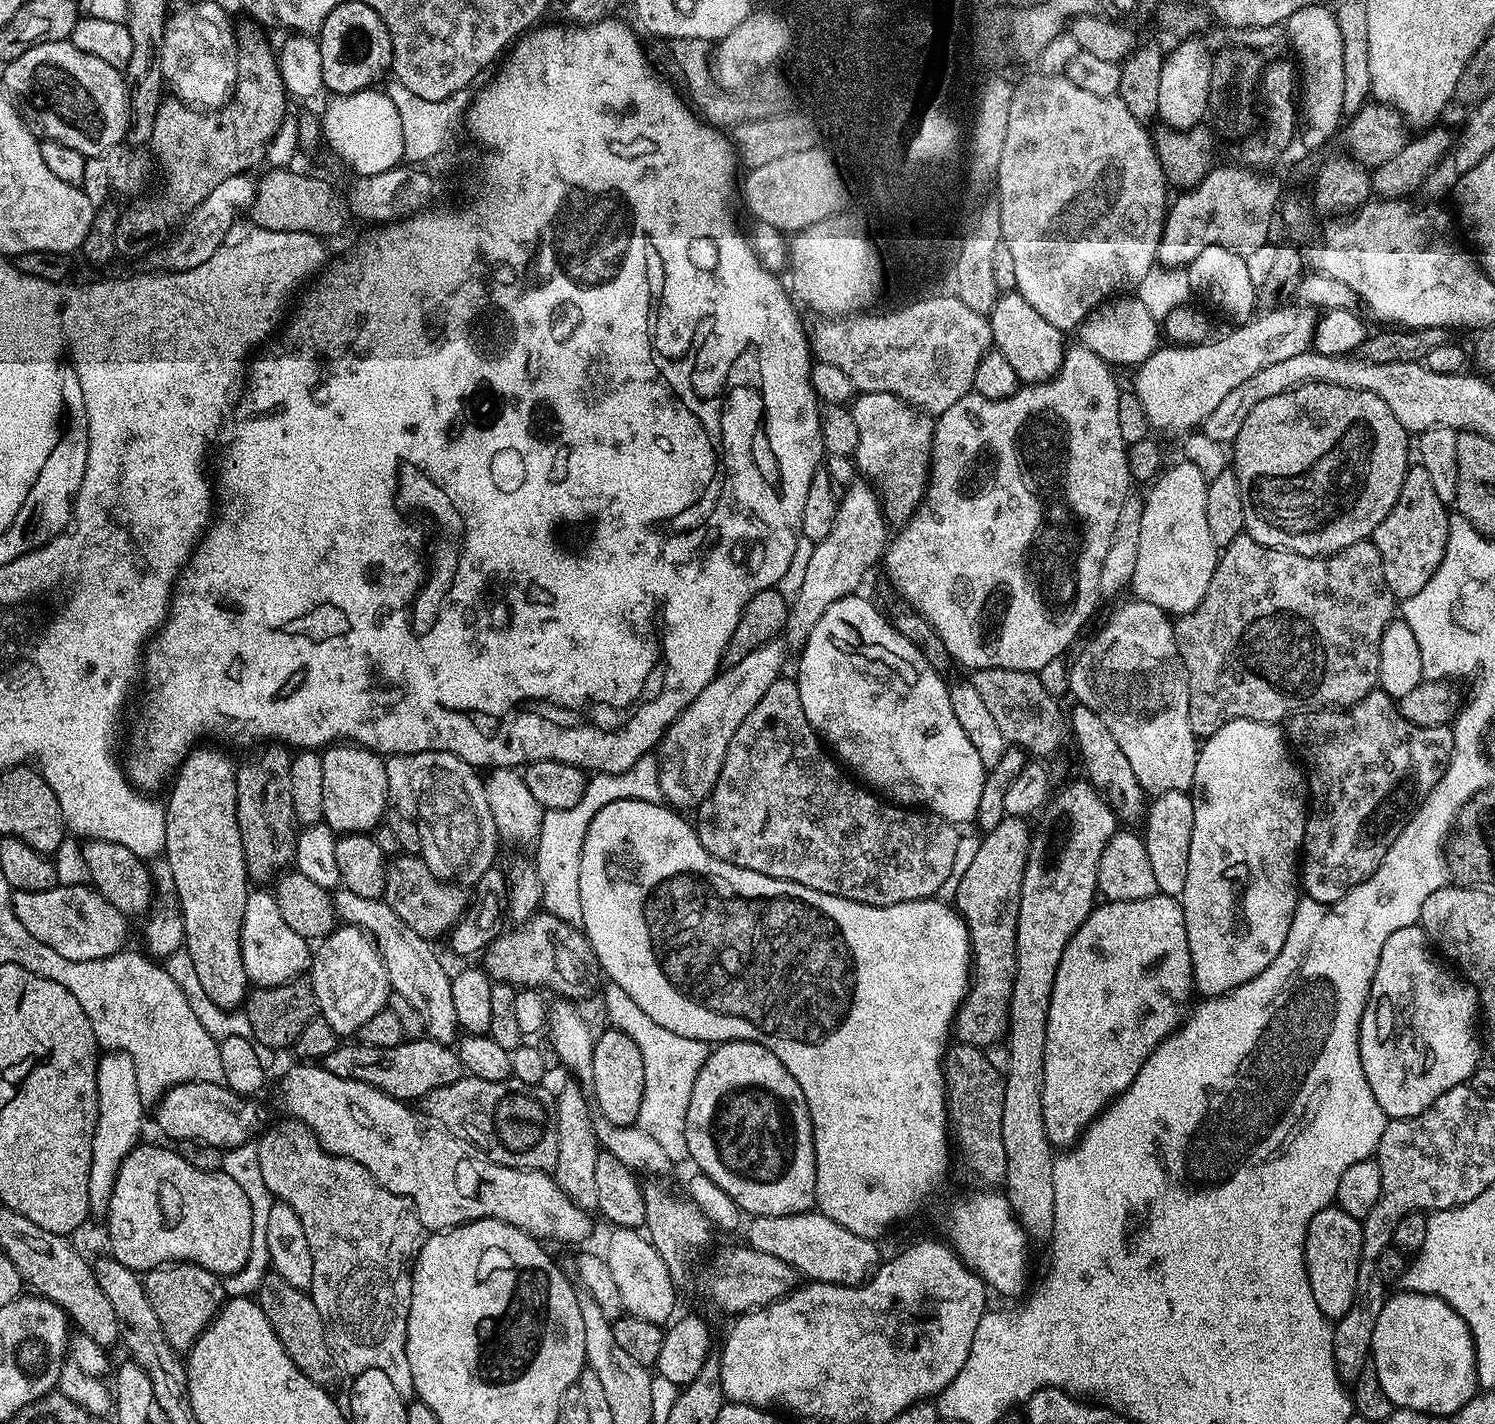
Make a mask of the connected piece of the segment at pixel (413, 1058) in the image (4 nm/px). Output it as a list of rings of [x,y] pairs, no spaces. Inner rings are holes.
[[[427,1038],[405,1039],[403,1044],[389,1048],[344,1042],[323,1060],[322,1066],[338,1078],[366,1082],[370,1086],[381,1088],[387,1096],[405,1102],[423,1101],[430,1094],[430,1090],[438,1090],[438,1086],[450,1086],[450,1082],[458,1082],[462,1075],[457,1049]]]

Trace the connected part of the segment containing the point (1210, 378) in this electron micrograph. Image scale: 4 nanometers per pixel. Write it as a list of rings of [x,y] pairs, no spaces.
[[[1295,306],[1296,308],[1276,308],[1265,316],[1257,315],[1242,324],[1233,327],[1229,336],[1221,340],[1213,339],[1211,342],[1193,344],[1191,346],[1164,346],[1157,347],[1148,358],[1140,362],[1135,369],[1136,385],[1134,391],[1138,402],[1142,404],[1142,410],[1146,412],[1146,418],[1153,429],[1160,432],[1184,432],[1191,433],[1199,429],[1204,419],[1246,378],[1258,374],[1258,370],[1266,370],[1266,366],[1274,366],[1274,362],[1283,362],[1294,354],[1302,354],[1313,347],[1318,312],[1315,307]]]

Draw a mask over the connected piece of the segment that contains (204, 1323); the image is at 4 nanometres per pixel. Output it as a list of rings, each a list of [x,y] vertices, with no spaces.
[[[171,1260],[168,1264],[154,1266],[149,1272],[143,1273],[142,1281],[146,1298],[154,1308],[155,1317],[158,1318],[166,1342],[179,1354],[187,1353],[188,1349],[194,1346],[196,1339],[209,1328],[212,1319],[219,1314],[226,1303],[223,1279],[202,1266],[188,1264],[184,1260]]]

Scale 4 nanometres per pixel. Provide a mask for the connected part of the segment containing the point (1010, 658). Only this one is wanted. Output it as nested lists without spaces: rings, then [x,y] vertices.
[[[1079,342],[1073,343],[1072,348],[1069,347],[1064,354],[1064,361],[1058,370],[1058,374],[1053,376],[1051,380],[1044,381],[1043,384],[1026,384],[1017,388],[1016,393],[1010,398],[1002,398],[1001,400],[991,400],[990,398],[982,398],[975,390],[969,392],[967,396],[961,398],[960,401],[954,402],[954,406],[950,406],[948,410],[938,416],[935,421],[936,429],[934,430],[934,438],[932,439],[932,458],[930,461],[930,475],[926,480],[926,491],[922,503],[917,507],[916,511],[908,517],[906,523],[899,529],[900,537],[896,541],[893,539],[887,545],[886,551],[882,557],[882,565],[884,564],[884,572],[888,575],[890,583],[896,587],[896,592],[901,601],[910,605],[914,610],[918,610],[918,614],[922,614],[922,618],[926,618],[926,622],[930,622],[930,626],[934,626],[934,630],[942,638],[942,642],[946,646],[946,650],[952,655],[953,661],[957,665],[965,664],[968,670],[977,668],[1005,668],[1006,670],[1022,670],[1023,672],[1038,673],[1048,662],[1063,657],[1067,648],[1076,640],[1076,635],[1084,628],[1084,623],[1091,618],[1096,612],[1096,603],[1102,600],[1100,595],[1100,587],[1098,586],[1098,578],[1102,575],[1102,558],[1106,558],[1106,550],[1110,547],[1110,538],[1114,535],[1114,526],[1118,526],[1118,514],[1122,514],[1122,502],[1130,495],[1130,473],[1128,471],[1128,448],[1122,438],[1122,430],[1118,427],[1118,398],[1120,397],[1121,385],[1116,385],[1116,376],[1109,363],[1099,357],[1093,350],[1090,350],[1084,344]]]

